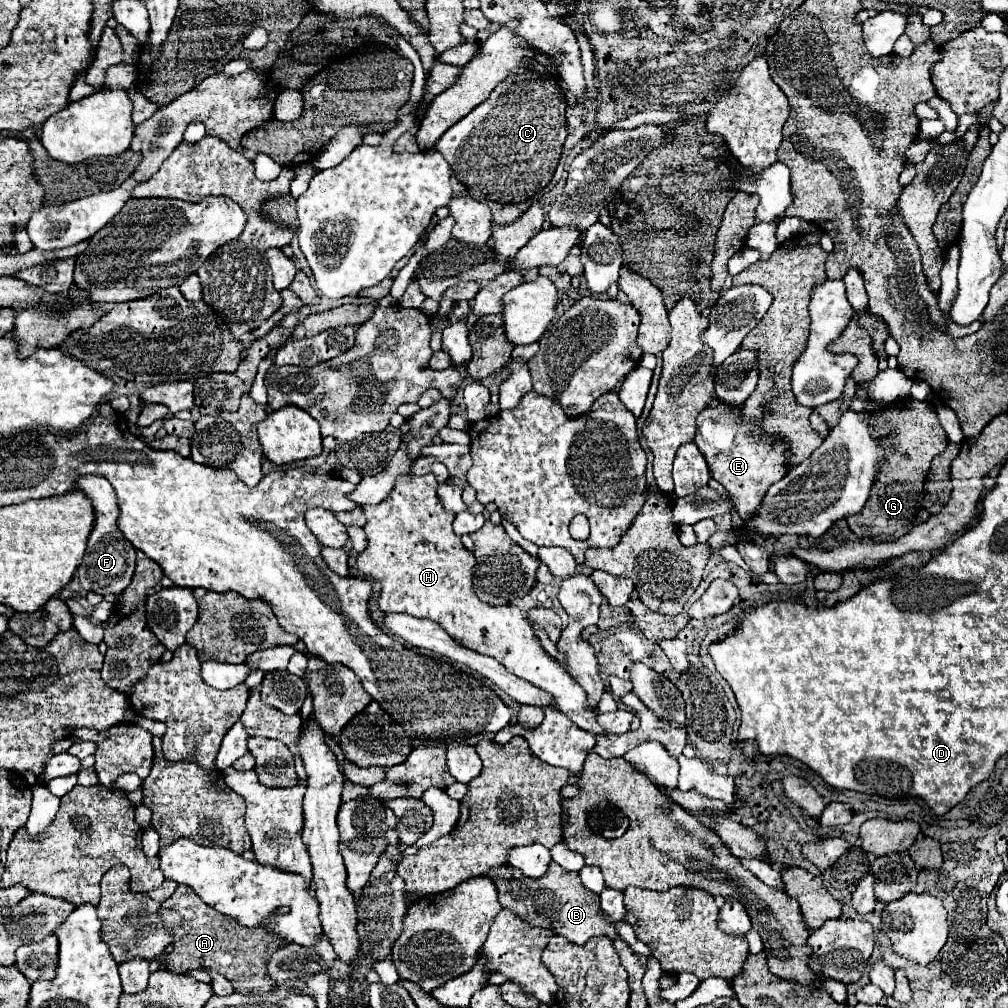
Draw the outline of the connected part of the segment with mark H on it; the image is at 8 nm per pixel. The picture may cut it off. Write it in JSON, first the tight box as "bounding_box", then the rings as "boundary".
{"bounding_box":[356,473,604,735],"boundary":[[[432,473],[422,475],[422,477],[414,477],[414,475],[398,477],[396,489],[392,489],[392,497],[388,497],[388,501],[362,507],[368,519],[364,527],[368,535],[368,547],[364,553],[358,555],[356,567],[364,577],[370,577],[382,583],[382,591],[378,597],[380,609],[384,613],[408,613],[414,617],[426,617],[440,623],[440,627],[448,631],[450,637],[454,637],[456,641],[462,641],[468,649],[498,659],[516,677],[526,679],[528,683],[552,693],[556,699],[556,707],[564,715],[568,715],[580,729],[592,735],[604,733],[604,727],[596,721],[598,713],[592,713],[592,709],[584,705],[586,701],[584,689],[566,673],[566,669],[558,661],[554,661],[552,657],[548,657],[548,653],[544,653],[544,649],[540,649],[540,643],[534,637],[534,629],[530,627],[528,619],[520,613],[520,609],[514,605],[504,605],[504,607],[484,605],[476,597],[472,589],[472,569],[476,565],[474,553],[468,551],[462,545],[460,537],[452,531],[452,521],[456,515],[452,511],[446,511],[440,505],[436,489],[438,489],[438,483],[436,483],[436,477],[432,477]]]}

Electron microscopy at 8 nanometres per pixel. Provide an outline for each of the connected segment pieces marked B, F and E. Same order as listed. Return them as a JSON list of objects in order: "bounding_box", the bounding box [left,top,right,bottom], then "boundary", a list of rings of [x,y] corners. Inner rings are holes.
[{"bounding_box":[486,861,618,945],"boundary":[[[552,861],[548,871],[540,879],[524,877],[520,869],[510,865],[494,867],[486,873],[486,877],[490,877],[496,885],[500,905],[512,909],[534,927],[552,929],[576,945],[584,945],[590,937],[596,935],[606,935],[612,941],[618,937],[616,929],[610,925],[608,917],[600,909],[600,899],[582,885],[580,875],[576,871],[566,871]]]},{"bounding_box":[76,475,136,595],"boundary":[[[84,475],[84,477],[76,479],[76,487],[82,489],[92,499],[92,505],[96,511],[96,523],[94,523],[94,529],[88,539],[86,555],[84,555],[82,565],[78,567],[80,585],[86,591],[94,591],[98,595],[110,595],[110,593],[120,595],[132,581],[134,567],[136,567],[136,549],[116,527],[116,521],[118,521],[116,493],[114,493],[110,481],[100,475]]]},{"bounding_box":[694,403,788,521],"boundary":[[[712,403],[698,415],[696,425],[698,431],[694,443],[708,461],[712,479],[726,487],[740,517],[750,521],[758,513],[760,501],[764,499],[764,493],[768,493],[768,487],[788,473],[788,443],[774,441],[770,435],[762,437],[762,429],[752,427],[742,419],[742,407],[738,405],[732,407],[724,403]]]}]

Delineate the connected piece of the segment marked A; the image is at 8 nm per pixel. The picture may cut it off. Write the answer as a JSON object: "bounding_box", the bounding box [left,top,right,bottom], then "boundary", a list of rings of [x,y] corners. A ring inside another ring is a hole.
{"bounding_box":[148,881,286,995],"boundary":[[[164,881],[162,887],[148,895],[160,903],[160,889],[174,889],[174,895],[162,903],[160,917],[174,941],[174,951],[168,953],[164,967],[174,974],[187,974],[190,970],[212,969],[222,973],[232,983],[236,993],[266,995],[272,991],[272,979],[266,975],[266,961],[270,955],[286,945],[282,939],[268,935],[264,927],[242,927],[232,917],[218,915],[210,905],[204,905],[188,885],[176,885],[176,881]],[[178,887],[178,889],[176,889]]]}

